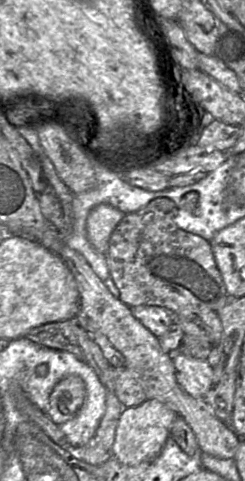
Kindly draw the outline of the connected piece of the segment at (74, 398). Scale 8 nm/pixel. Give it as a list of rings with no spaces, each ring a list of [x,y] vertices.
[[[77,375],[62,378],[53,388],[49,396],[46,413],[52,421],[61,425],[76,416],[86,398],[86,386]]]

